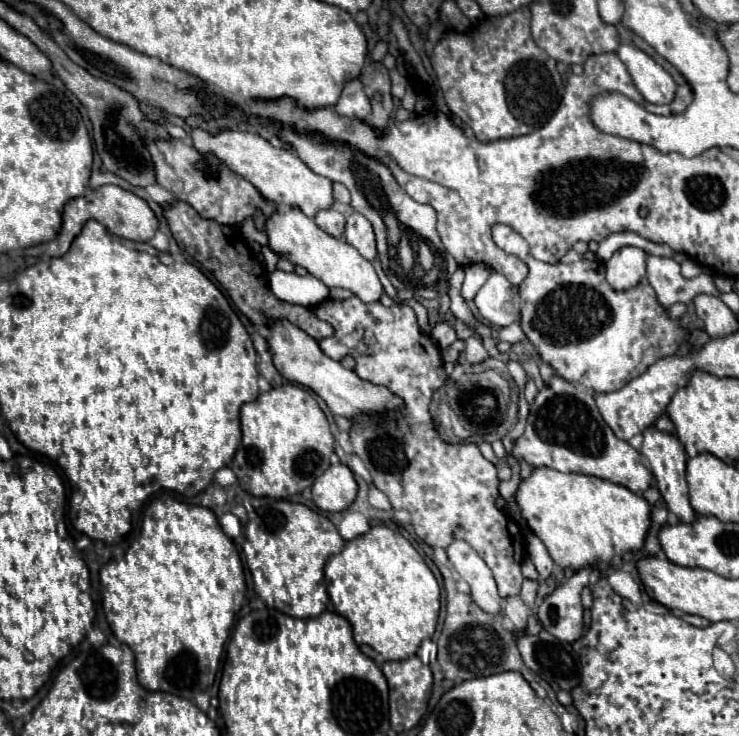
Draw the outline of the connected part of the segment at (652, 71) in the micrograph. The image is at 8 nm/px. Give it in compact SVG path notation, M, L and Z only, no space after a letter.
M621 44L617 56L627 66L637 90L647 102L669 104L673 100L677 84L651 56L631 44Z

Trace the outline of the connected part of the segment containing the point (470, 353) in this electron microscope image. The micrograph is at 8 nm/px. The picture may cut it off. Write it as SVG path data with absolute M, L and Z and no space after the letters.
M471 336L465 340L465 358L471 362L471 364L479 364L483 360L489 358L489 352L485 350L485 346L481 344L481 338L479 336Z

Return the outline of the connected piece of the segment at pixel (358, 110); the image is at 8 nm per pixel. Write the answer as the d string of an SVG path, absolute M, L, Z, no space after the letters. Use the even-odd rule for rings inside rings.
M349 80L345 84L341 98L335 104L335 112L345 118L357 118L363 122L367 120L367 116L371 114L371 104L359 80Z

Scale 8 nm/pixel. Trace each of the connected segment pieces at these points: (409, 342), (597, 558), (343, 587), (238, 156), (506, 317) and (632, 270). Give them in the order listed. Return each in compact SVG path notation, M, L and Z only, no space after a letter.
M351 296L347 300L331 300L327 298L321 302L315 310L315 316L319 320L329 322L335 328L333 338L323 338L319 340L321 350L333 358L341 360L343 356L353 356L355 358L355 374L371 384L385 386L389 388L395 396L403 398L405 406L401 410L389 410L385 414L357 414L351 420L351 444L355 454L365 462L367 470L371 472L373 484L387 494L391 506L395 510L405 508L411 512L411 524L415 528L415 534L431 544L431 546L441 546L447 548L453 540L465 540L471 544L477 554L487 562L487 566L493 570L499 596L515 596L521 590L523 574L521 574L521 562L525 558L525 542L519 532L519 526L511 516L501 512L495 506L495 496L499 478L497 478L497 468L489 460L485 460L475 444L445 444L439 434L433 428L431 414L429 414L429 402L431 396L437 388L445 384L445 370L443 370L443 358L441 350L437 344L419 328L417 316L411 306L405 302L393 308L385 308L379 302L365 304L357 296Z
M531 468L529 478L519 482L519 488L515 492L515 502L519 506L521 518L527 522L527 526L537 534L537 538L547 546L549 556L555 564L561 568L573 568L579 570L587 564L611 564L615 554L641 550L645 542L645 534L649 530L649 504L627 490L625 486L607 482L603 478L585 476L585 474L563 474L553 468Z
M373 526L367 534L347 542L339 554L327 560L325 586L337 614L341 614L351 622L353 638L359 650L363 650L363 654L367 654L377 666L391 660L403 660L415 656L421 640L431 638L435 634L437 616L439 616L439 596L441 596L439 584L433 572L427 568L425 560L419 556L419 552L397 530L391 530L387 526Z
M195 128L191 134L191 140L193 140L193 146L201 154L213 152L233 172L249 180L271 202L279 202L285 206L297 206L309 218L313 218L323 208L331 208L333 204L331 180L315 174L307 164L299 160L299 156L293 150L273 148L265 138L251 134L251 132L239 132L239 130L223 130L217 136L211 136L209 132Z
M493 272L475 296L475 304L483 318L493 326L505 328L519 320L519 296L517 288L499 272Z
M625 246L611 256L605 268L607 268L607 282L613 290L635 288L645 276L645 250Z

